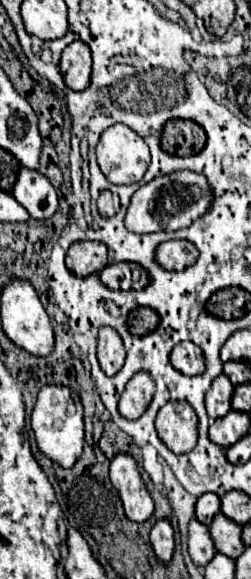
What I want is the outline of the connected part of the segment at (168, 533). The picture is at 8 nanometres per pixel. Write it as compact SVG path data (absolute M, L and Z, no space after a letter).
M166 519L156 521L156 525L150 531L150 543L154 547L154 553L160 561L170 563L172 551L174 551L174 531Z

